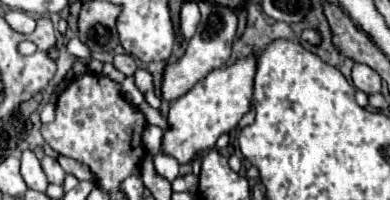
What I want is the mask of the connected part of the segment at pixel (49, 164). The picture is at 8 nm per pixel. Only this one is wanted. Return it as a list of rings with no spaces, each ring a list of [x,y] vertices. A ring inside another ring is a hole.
[[[44,156],[44,158],[40,160],[40,164],[42,164],[44,174],[48,176],[48,182],[54,182],[54,184],[62,184],[62,182],[64,182],[66,172],[62,170],[62,166],[60,166],[60,164],[58,164],[54,158]]]

